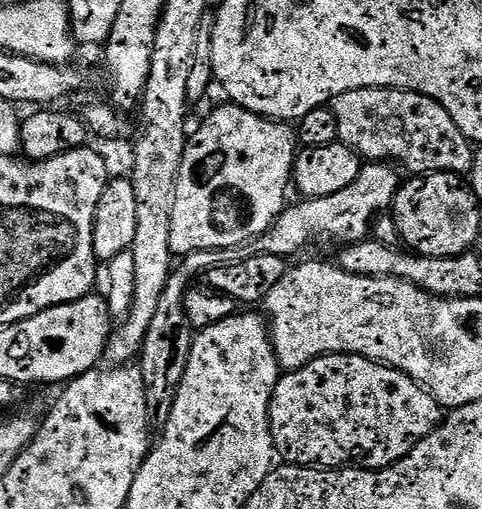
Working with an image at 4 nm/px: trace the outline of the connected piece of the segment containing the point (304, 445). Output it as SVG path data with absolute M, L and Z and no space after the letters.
M325 354L304 368L283 373L270 397L270 435L277 457L292 466L346 468L353 464L367 470L382 470L399 462L444 418L443 407L418 382L404 372L383 366L358 354Z

